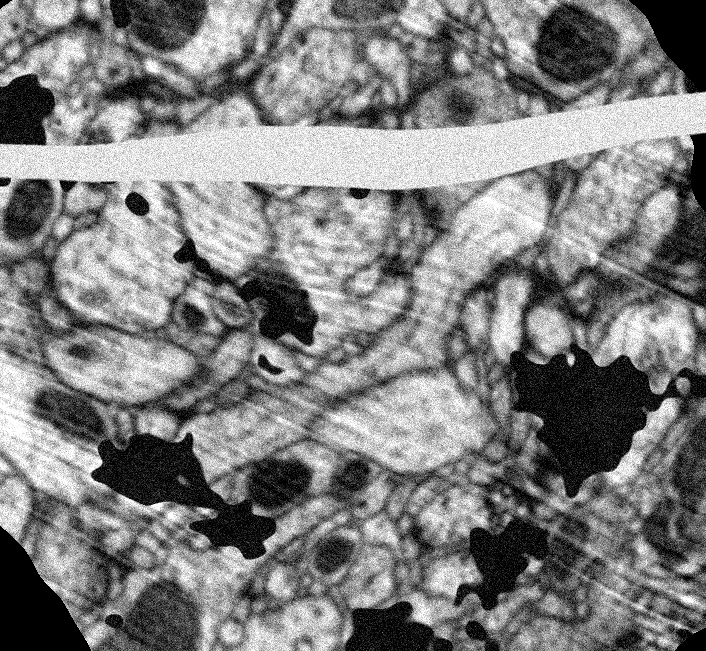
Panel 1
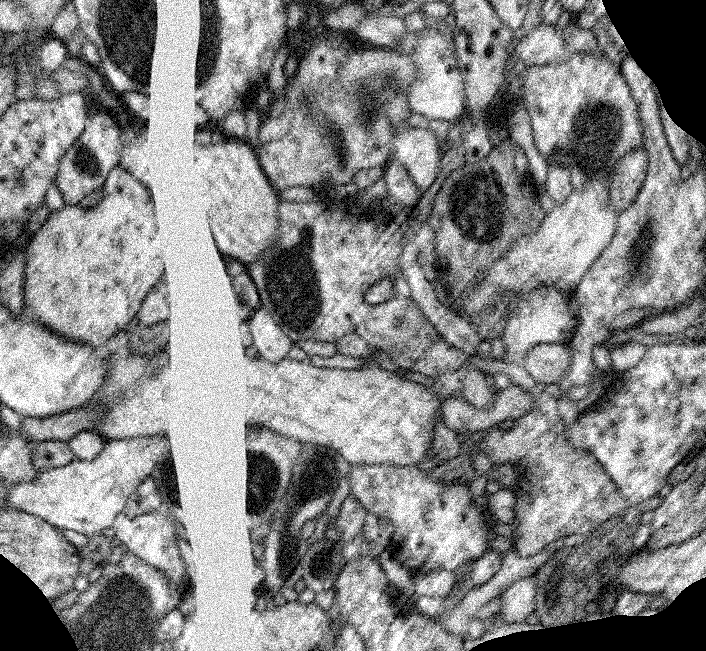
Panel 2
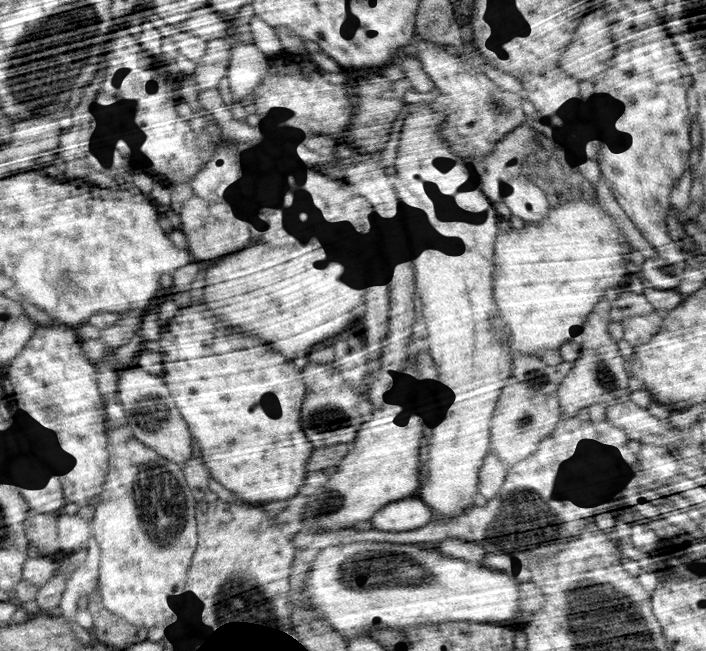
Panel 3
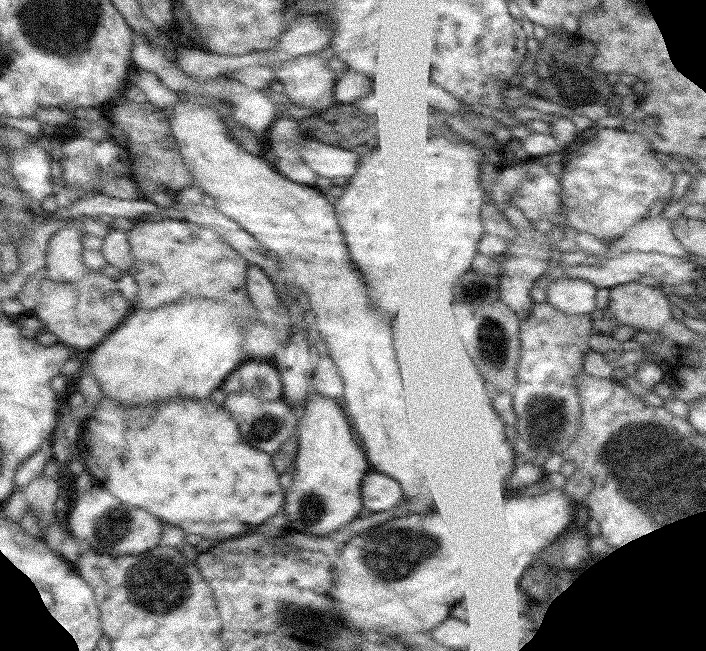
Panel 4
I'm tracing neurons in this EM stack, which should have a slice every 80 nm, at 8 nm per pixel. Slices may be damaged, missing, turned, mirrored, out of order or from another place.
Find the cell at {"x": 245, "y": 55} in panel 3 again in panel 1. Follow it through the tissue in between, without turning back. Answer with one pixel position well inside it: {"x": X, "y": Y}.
{"x": 423, "y": 15}

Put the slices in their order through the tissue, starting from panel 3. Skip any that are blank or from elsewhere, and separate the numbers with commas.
3, 4, 1, 2

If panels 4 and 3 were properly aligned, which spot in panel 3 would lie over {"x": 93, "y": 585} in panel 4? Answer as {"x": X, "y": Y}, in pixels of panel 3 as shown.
{"x": 108, "y": 442}

